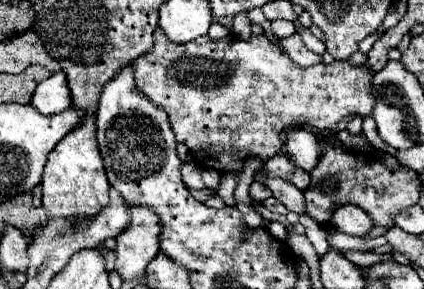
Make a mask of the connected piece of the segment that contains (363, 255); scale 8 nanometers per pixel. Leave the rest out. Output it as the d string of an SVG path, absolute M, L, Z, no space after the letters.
M353 250L341 252L348 260L351 260L351 262L357 264L360 267L367 267L375 263L393 259L390 253L376 254L374 252L362 252Z

